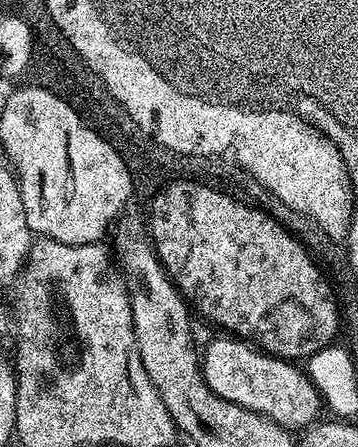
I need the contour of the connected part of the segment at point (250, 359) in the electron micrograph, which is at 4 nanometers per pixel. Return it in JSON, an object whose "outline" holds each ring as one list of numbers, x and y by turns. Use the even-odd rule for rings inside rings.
{"outline":[[230,335,220,336,224,337,212,340,205,349,202,349,204,382,214,395,218,395,230,403,238,403,243,409,260,413,289,431,303,431,321,416,321,414,319,415,320,407,322,409,321,392,314,386,307,372,301,366,300,369,296,366,299,364,283,357,274,357,243,339]]}

